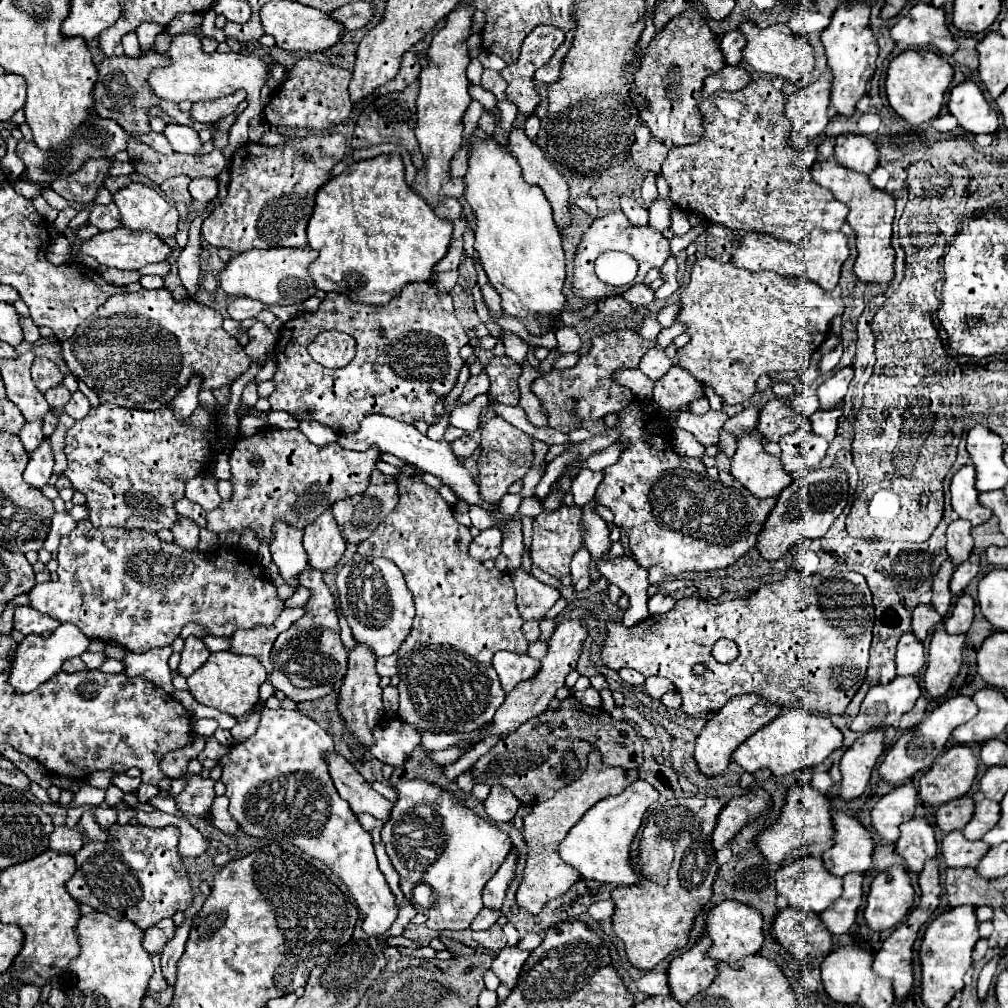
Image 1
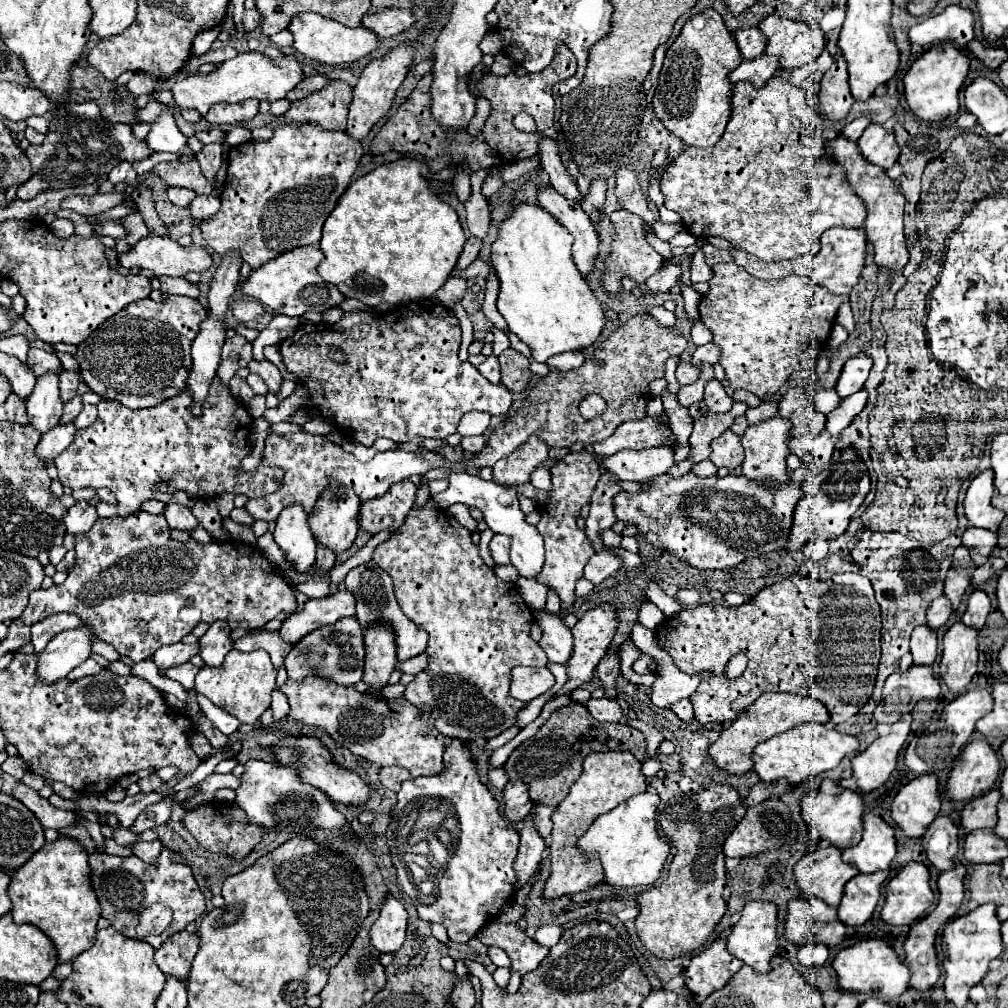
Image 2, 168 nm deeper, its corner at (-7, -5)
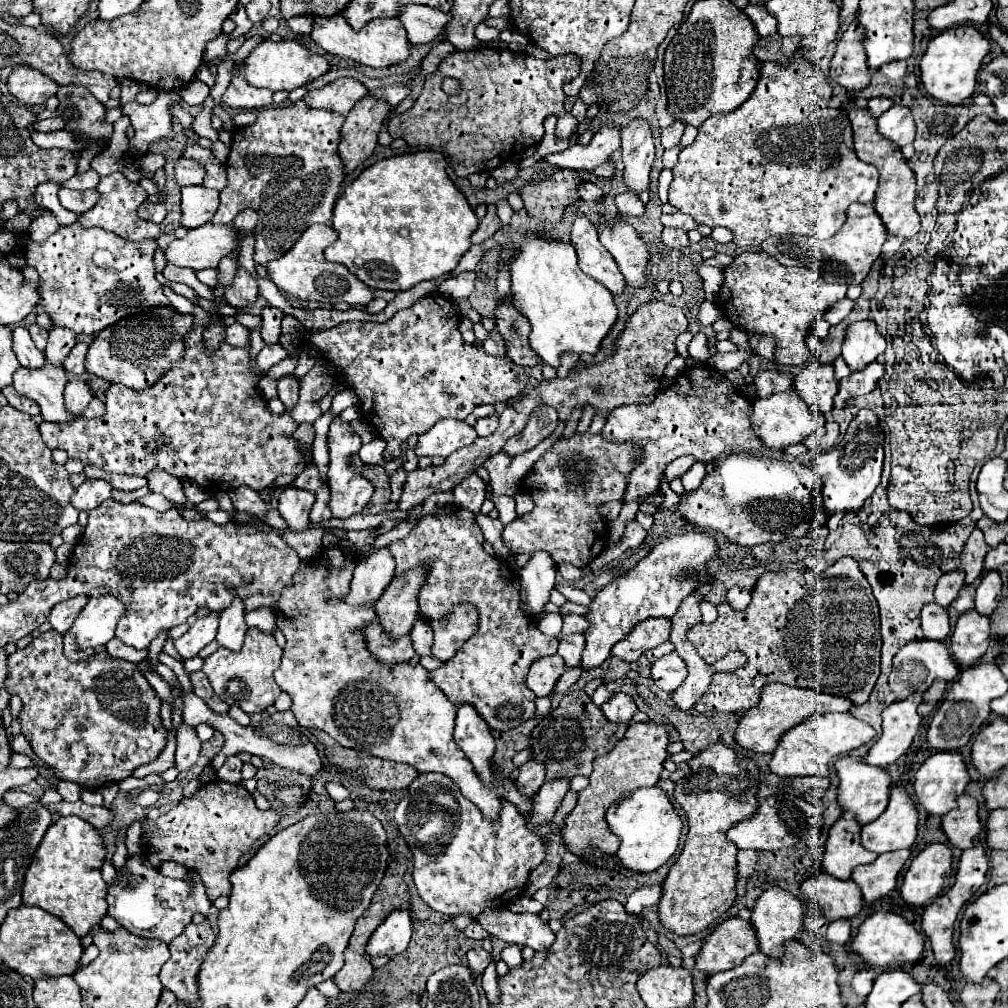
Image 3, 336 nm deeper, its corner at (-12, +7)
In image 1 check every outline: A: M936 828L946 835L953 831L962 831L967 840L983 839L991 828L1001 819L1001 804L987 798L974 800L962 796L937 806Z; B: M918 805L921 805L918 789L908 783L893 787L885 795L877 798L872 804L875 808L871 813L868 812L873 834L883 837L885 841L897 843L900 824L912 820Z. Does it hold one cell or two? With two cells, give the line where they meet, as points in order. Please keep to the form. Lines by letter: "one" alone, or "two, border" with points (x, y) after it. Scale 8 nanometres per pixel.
A: two, border (977, 800), (972, 817), (962, 830)
B: one

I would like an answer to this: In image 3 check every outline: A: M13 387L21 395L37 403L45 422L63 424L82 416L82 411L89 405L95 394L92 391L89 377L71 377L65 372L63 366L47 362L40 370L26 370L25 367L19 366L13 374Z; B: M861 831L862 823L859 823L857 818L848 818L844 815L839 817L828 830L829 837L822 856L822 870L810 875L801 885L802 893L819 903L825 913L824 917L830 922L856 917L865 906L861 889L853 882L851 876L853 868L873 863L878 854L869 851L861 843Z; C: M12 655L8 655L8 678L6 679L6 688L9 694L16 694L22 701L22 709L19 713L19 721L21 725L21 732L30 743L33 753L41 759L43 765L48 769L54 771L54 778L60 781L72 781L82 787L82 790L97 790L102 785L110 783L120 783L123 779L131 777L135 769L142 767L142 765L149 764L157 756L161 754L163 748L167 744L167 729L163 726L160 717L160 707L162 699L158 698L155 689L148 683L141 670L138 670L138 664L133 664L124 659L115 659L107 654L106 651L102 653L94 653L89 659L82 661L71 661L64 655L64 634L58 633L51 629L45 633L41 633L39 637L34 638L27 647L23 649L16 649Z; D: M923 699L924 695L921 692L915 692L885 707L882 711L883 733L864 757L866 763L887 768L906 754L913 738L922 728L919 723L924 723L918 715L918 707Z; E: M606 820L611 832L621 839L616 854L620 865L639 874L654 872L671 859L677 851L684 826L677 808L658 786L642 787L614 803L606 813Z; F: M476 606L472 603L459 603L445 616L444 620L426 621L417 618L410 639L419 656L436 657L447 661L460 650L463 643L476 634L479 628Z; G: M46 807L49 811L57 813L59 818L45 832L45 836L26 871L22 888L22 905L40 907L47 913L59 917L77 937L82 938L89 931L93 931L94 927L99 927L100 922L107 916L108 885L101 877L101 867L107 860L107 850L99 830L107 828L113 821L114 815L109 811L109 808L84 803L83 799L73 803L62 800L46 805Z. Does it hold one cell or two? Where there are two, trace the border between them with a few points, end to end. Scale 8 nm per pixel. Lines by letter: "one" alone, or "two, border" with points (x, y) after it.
A: two, border (70, 376), (63, 389), (63, 400), (64, 405), (77, 416)
B: two, border (822, 870), (838, 878), (850, 879)
C: one
D: one
E: one
F: two, border (428, 621), (428, 626), (433, 634), (432, 654)
G: two, border (59, 816), (76, 814), (90, 822), (98, 830)

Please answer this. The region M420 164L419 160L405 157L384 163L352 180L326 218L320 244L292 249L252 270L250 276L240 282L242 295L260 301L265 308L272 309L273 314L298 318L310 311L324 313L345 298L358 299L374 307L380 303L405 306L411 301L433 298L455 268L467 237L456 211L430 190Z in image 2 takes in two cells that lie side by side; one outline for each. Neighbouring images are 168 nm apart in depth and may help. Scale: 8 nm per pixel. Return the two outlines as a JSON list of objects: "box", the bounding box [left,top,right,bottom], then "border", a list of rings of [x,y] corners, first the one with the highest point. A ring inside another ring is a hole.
[{"box":[317,157,467,307],"border":[[[405,157],[352,180],[326,218],[318,244],[325,259],[317,270],[344,298],[358,299],[374,307],[380,303],[405,306],[411,301],[433,298],[455,268],[467,237],[456,211],[430,190],[420,164],[419,160]]]},{"box":[239,245,345,318],"border":[[[318,245],[298,247],[282,253],[278,257],[263,263],[258,269],[252,270],[250,276],[240,282],[239,288],[245,298],[252,298],[272,309],[273,314],[282,314],[301,318],[308,312],[324,313],[331,307],[338,306],[345,298],[337,288],[327,283],[318,274],[318,266],[325,256]]]}]

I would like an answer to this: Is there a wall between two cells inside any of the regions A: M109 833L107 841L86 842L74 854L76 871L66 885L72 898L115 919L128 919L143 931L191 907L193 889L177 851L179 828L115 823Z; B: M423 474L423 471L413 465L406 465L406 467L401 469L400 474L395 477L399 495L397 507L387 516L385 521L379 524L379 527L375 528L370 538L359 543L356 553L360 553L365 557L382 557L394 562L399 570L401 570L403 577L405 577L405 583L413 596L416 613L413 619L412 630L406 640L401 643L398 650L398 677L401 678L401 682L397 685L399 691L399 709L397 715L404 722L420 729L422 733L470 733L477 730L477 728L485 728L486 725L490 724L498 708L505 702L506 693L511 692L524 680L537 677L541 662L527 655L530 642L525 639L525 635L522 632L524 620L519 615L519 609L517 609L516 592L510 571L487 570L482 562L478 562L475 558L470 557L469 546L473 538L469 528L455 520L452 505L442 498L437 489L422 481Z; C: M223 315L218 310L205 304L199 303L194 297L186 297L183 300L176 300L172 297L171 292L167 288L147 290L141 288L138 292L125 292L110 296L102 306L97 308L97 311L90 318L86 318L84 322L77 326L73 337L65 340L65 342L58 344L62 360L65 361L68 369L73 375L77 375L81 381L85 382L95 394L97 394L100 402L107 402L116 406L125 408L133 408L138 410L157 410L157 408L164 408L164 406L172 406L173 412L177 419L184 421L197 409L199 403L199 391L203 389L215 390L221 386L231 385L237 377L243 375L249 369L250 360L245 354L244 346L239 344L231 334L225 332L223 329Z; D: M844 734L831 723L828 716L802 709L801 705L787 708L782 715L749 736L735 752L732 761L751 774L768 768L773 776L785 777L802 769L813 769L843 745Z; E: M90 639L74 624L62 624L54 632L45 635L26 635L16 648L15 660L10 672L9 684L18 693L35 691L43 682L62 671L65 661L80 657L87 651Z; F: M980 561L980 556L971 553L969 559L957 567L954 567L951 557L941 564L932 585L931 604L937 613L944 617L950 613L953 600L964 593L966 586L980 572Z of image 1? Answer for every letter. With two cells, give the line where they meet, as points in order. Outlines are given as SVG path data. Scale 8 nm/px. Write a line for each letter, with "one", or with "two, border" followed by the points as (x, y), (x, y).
A: one
B: two, border (526, 654), (500, 650), (492, 657), (492, 668), (496, 672), (500, 686), (505, 693)
C: two, border (202, 387), (201, 377), (196, 372), (170, 401), (171, 404)
D: one
E: one
F: two, border (956, 567), (949, 581), (950, 591), (955, 597)

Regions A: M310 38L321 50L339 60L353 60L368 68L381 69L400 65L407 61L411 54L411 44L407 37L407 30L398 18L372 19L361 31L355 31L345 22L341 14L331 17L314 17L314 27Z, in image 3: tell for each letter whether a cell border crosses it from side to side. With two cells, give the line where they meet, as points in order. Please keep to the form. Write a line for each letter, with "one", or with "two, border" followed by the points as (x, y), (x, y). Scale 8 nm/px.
A: one

